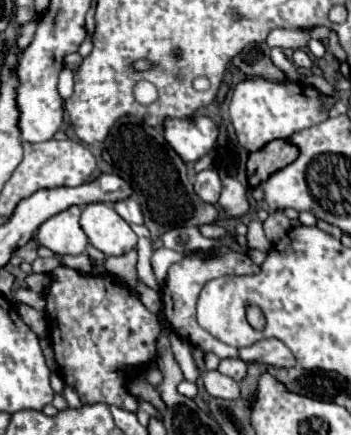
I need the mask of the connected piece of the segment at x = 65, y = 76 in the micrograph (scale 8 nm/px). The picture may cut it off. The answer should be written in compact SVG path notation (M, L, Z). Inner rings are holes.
M65 67L59 75L59 95L63 99L69 99L71 93L73 93L73 73L71 73L71 69Z

